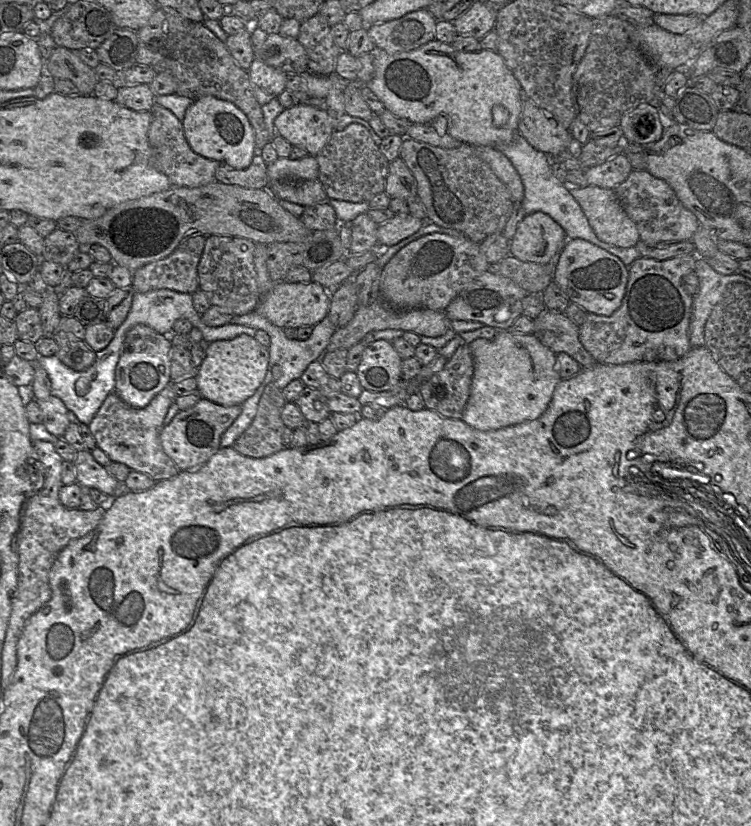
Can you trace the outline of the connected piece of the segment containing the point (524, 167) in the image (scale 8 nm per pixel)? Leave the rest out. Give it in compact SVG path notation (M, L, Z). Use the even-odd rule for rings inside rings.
M518 133L509 144L494 147L500 150L512 163L521 177L524 186L524 198L521 203L525 215L544 212L554 219L565 231L567 239L584 239L617 256L629 269L637 258L641 257L635 246L620 248L601 241L593 231L580 204L572 194L553 175L551 158L542 151L536 150Z

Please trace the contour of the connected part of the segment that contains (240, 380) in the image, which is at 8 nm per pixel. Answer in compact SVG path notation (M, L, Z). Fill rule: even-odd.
M248 334L210 342L196 374L197 389L203 398L222 406L242 405L264 381L269 367L269 357L268 347Z

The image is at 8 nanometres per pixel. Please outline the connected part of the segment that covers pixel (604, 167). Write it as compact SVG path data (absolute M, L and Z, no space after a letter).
M624 153L584 171L588 185L615 189L627 179L633 167Z

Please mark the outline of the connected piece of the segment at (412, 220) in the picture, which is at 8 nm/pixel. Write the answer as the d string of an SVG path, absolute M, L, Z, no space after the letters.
M409 214L395 215L390 221L378 227L378 247L389 247L413 235L427 220Z

